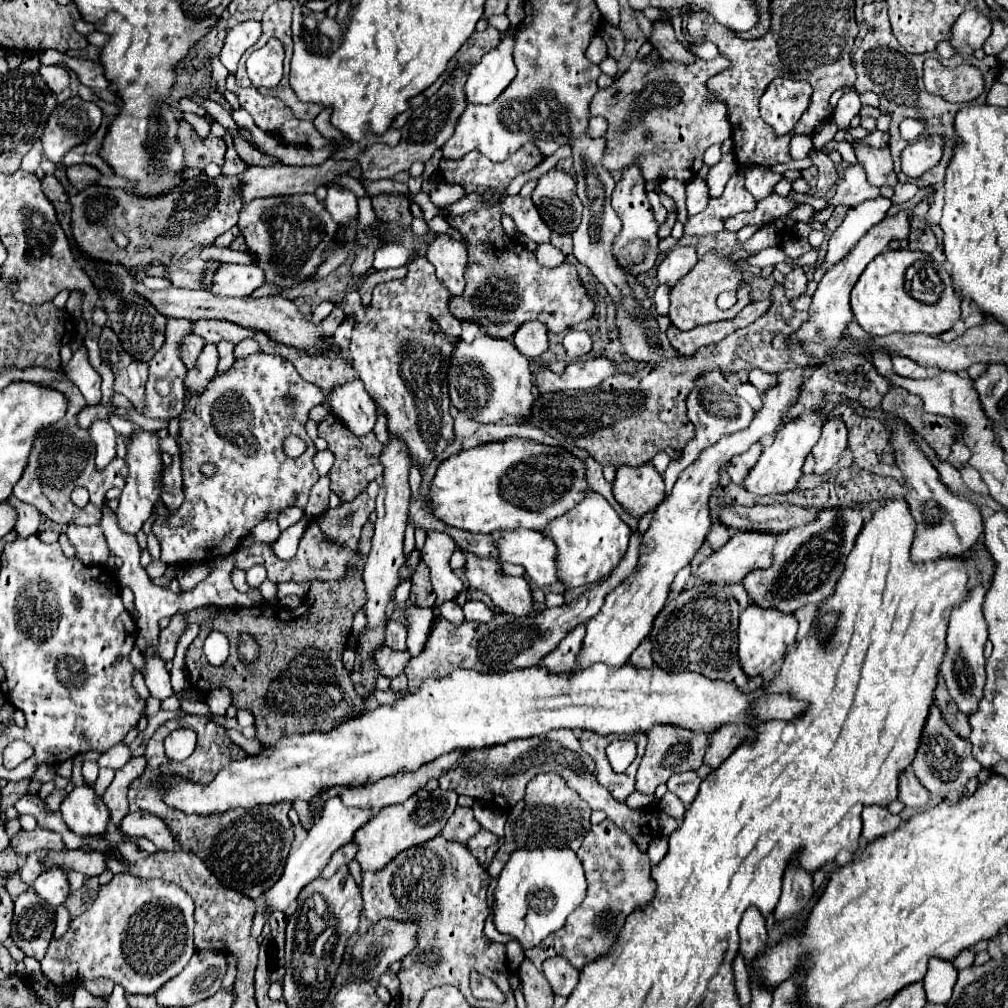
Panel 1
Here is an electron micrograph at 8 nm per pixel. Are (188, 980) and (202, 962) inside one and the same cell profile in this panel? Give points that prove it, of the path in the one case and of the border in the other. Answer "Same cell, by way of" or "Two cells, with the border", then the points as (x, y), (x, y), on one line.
Same cell, by way of (198, 970)

